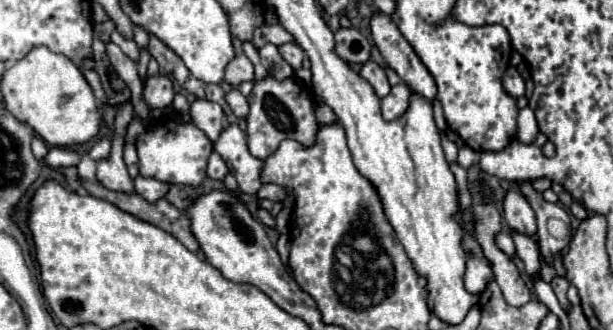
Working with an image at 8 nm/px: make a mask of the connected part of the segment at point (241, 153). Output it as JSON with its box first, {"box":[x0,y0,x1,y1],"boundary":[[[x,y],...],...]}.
{"box":[213,125,263,195],"boundary":[[[229,125],[215,141],[213,149],[225,159],[243,193],[253,195],[261,189],[263,161],[249,153],[245,133],[237,125]]]}

